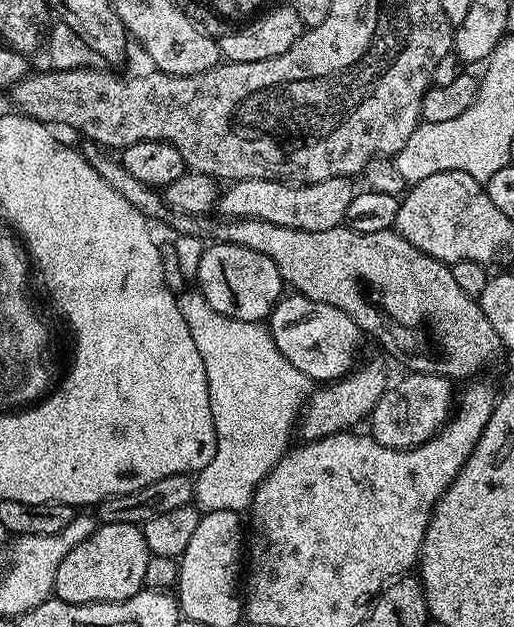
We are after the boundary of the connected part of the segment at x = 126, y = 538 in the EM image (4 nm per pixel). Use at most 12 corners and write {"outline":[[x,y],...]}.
{"outline":[[99,524],[56,567],[53,596],[127,601],[152,554],[141,528]]}

